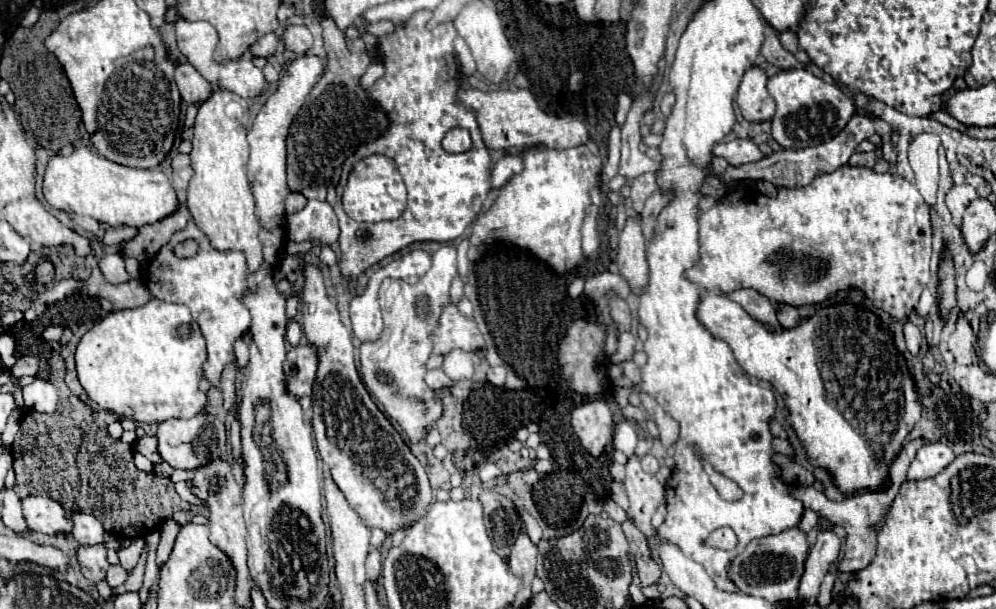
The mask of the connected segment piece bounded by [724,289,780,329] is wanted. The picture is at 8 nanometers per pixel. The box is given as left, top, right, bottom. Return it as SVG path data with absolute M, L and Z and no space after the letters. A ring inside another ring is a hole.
M736 289L736 291L724 293L724 295L730 297L732 301L738 301L752 317L758 317L758 321L762 321L770 329L778 329L780 327L772 303L762 293L758 293L756 289Z

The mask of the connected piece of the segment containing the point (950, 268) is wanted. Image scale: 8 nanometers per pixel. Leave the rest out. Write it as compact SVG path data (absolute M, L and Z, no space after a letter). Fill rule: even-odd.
M950 257L940 265L938 271L938 297L940 297L940 311L946 317L950 309L956 305L956 285L954 285L954 265Z

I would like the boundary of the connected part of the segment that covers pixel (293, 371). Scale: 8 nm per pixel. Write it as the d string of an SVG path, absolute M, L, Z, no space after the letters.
M312 345L292 347L284 361L286 387L294 395L294 399L302 399L312 395L312 385L318 369L318 355Z

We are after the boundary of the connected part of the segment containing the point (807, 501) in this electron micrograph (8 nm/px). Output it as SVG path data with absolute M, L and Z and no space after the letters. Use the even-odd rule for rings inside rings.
M918 437L918 439L912 439L912 441L902 449L902 453L900 453L900 455L896 457L896 461L892 463L892 469L890 469L890 485L888 485L886 491L878 491L878 493L874 493L874 491L862 491L862 493L856 493L856 495L846 497L846 499L842 499L840 503L836 503L836 501L828 501L828 499L824 497L824 493L818 491L818 489L814 489L814 487L798 487L798 485L790 487L790 493L792 493L798 501L802 501L804 509L812 509L814 513L818 513L820 517L828 519L830 523L842 525L842 527L846 529L846 549L844 549L844 557L842 557L842 561L840 561L840 565L838 565L838 573L854 573L854 571L858 571L858 569L864 569L864 567L872 561L872 557L874 557L874 545L876 545L876 529L878 529L878 525L882 523L888 507L892 505L892 501L894 501L894 497L896 497L896 493L898 493L898 489L900 489L900 483L906 479L908 467L910 467L910 463L912 463L912 459L916 457L916 451L918 451L924 443L926 443L926 439Z

